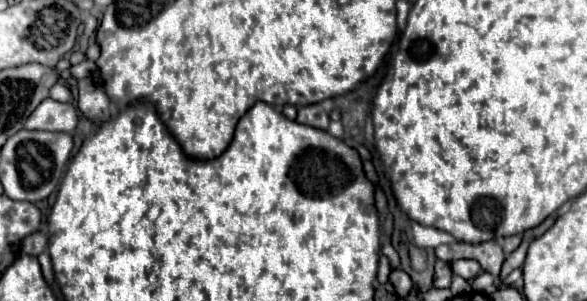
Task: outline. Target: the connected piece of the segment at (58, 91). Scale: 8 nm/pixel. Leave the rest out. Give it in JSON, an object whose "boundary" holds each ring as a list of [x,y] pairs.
{"boundary":[[[61,83],[55,84],[50,89],[49,96],[52,99],[62,103],[71,103],[73,99],[70,88],[67,85]]]}

